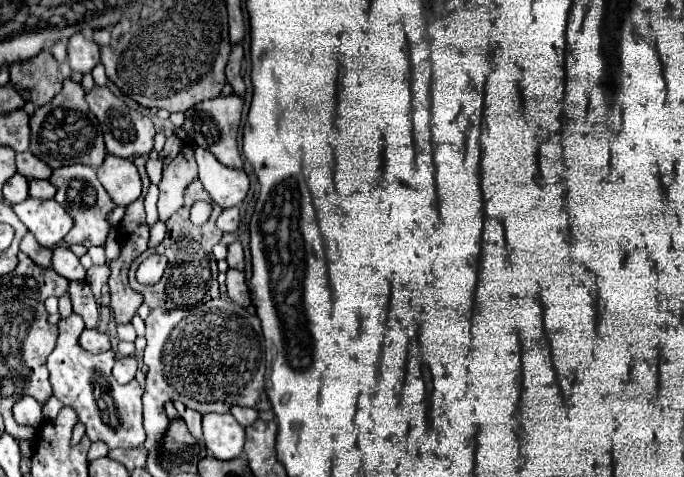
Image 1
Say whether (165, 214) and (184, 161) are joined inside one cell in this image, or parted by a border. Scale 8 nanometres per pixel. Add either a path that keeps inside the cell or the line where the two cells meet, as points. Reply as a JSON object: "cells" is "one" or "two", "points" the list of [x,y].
{"cells":"one","points":[[174,188]]}

